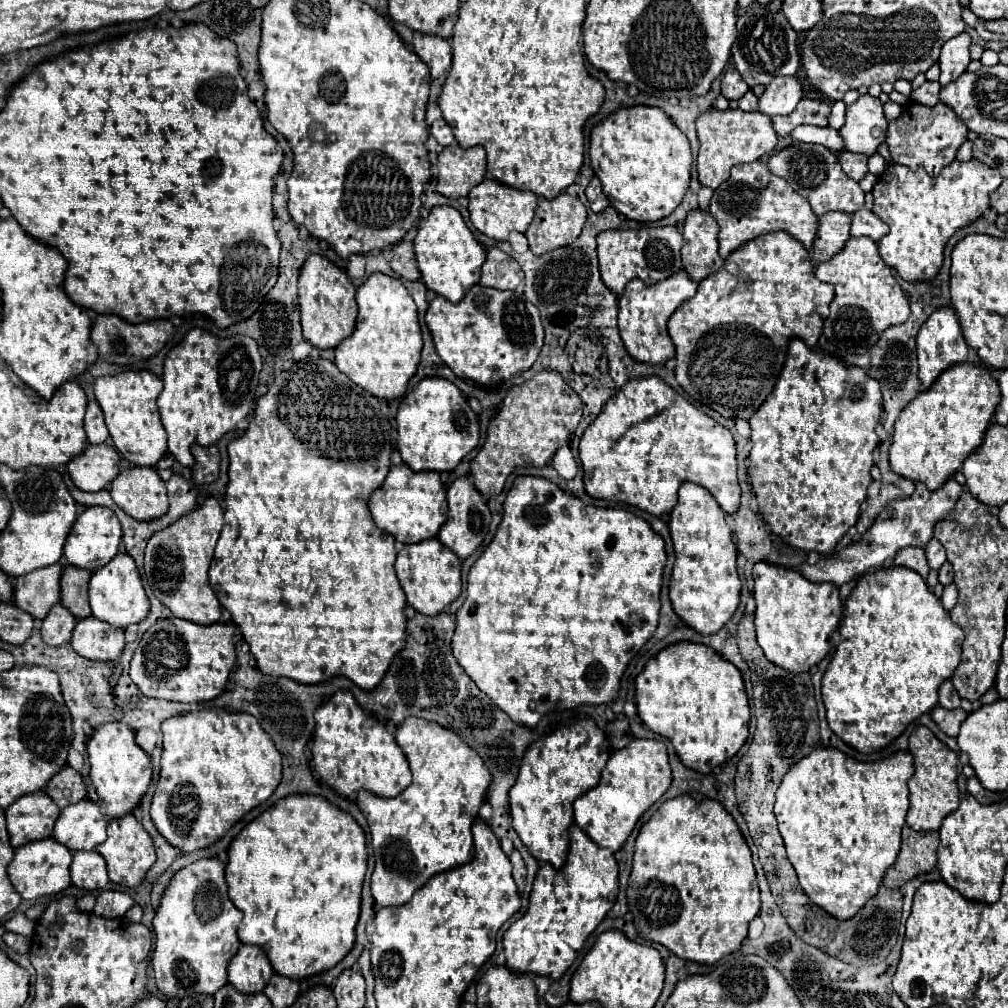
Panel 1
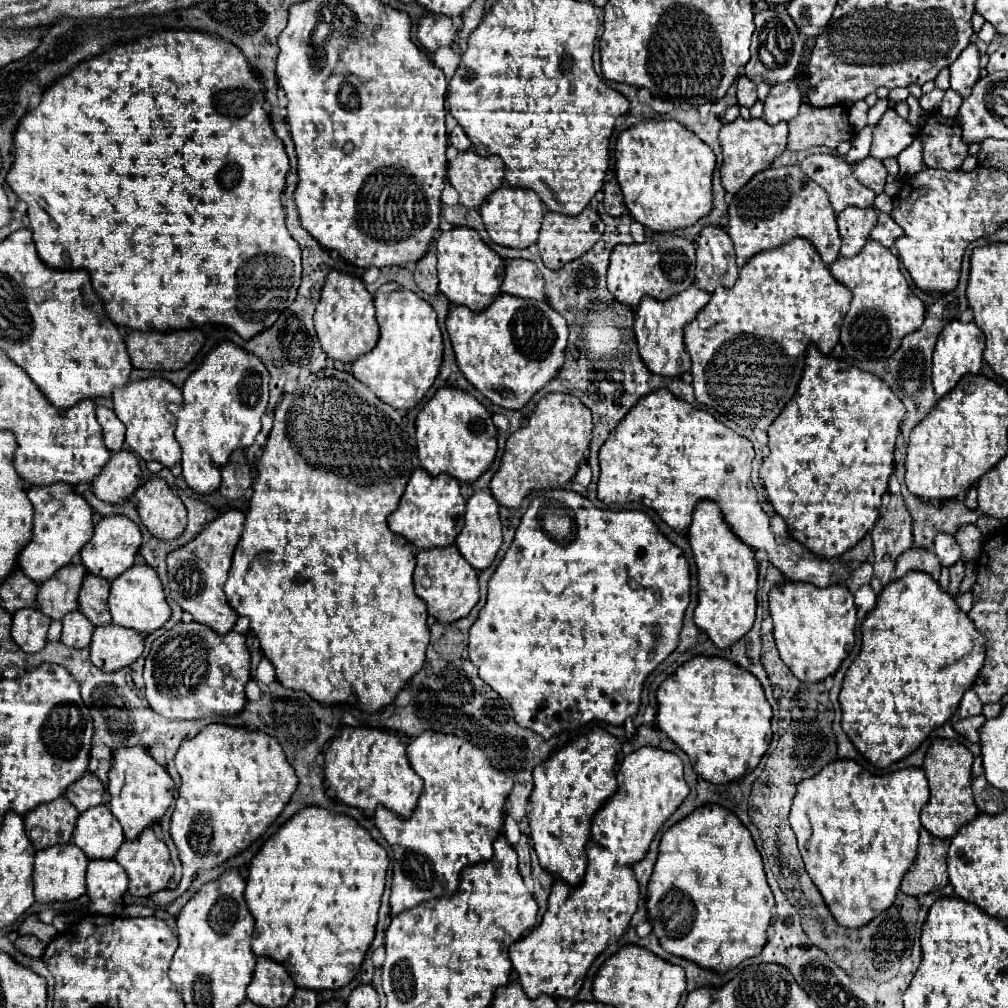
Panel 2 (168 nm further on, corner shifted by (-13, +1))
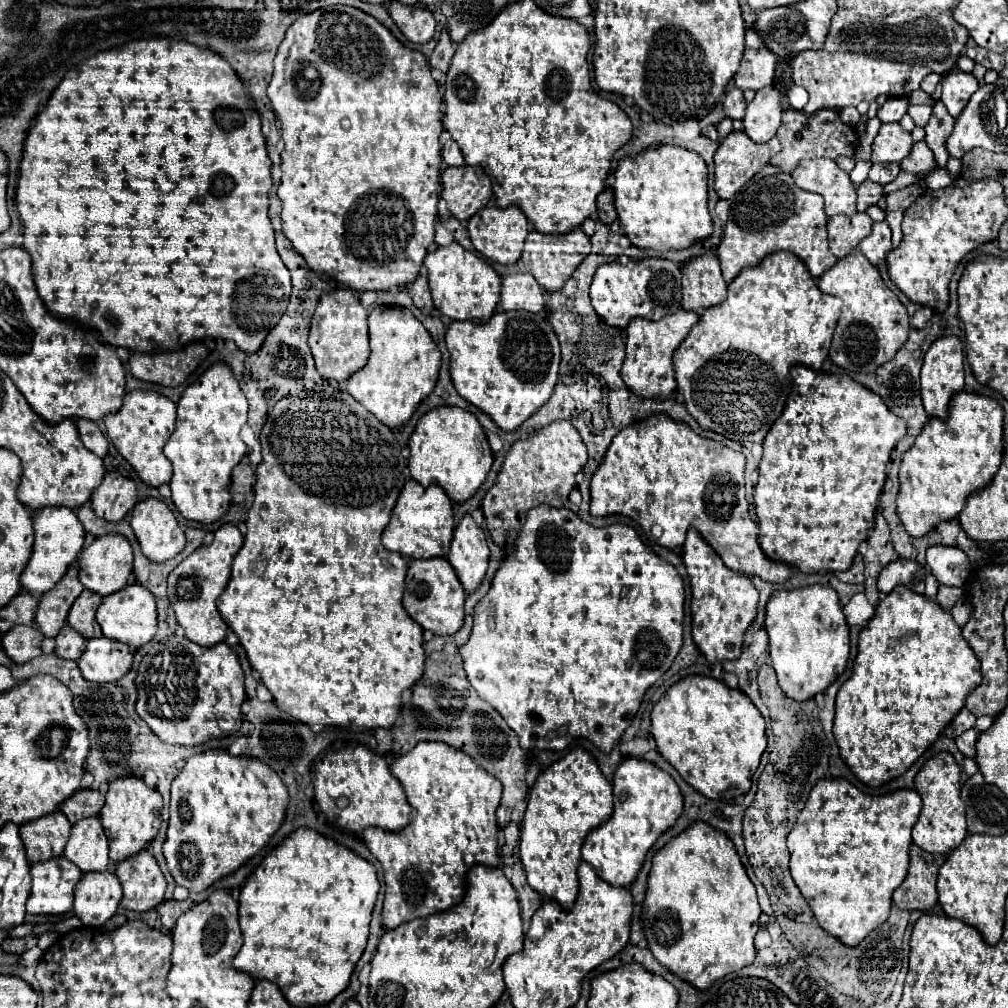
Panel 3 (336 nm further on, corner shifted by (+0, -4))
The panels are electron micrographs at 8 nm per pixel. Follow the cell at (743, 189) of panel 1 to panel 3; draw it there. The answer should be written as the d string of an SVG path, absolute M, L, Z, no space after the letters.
M776 173L742 189L732 197L730 219L724 227L720 245L716 247L724 281L730 283L740 269L758 265L766 255L780 249L796 253L808 265L810 275L818 279L836 263L836 257L828 249L826 221L824 199L818 193L808 193L796 187L788 173Z

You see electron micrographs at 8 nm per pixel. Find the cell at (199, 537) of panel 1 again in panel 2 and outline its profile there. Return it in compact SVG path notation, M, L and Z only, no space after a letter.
M229 510L223 516L215 518L211 526L207 524L199 538L193 538L187 546L171 552L167 556L169 566L169 588L173 600L179 602L179 606L193 616L195 622L205 624L207 628L215 630L217 634L227 634L233 630L237 622L237 612L229 606L223 586L227 582L227 574L231 568L231 558L235 552L235 546L241 538L245 524L245 514L239 510Z

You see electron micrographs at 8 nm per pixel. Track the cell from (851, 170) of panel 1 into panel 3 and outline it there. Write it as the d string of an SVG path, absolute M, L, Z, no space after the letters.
M866 179L856 187L856 193L858 193L858 211L866 211L866 207L878 203L878 199L884 195L884 187Z

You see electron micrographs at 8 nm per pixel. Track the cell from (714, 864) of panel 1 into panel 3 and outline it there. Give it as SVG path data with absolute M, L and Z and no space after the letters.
M704 821L692 823L690 829L684 829L654 853L644 897L642 931L652 955L666 969L692 983L694 987L708 989L714 981L754 961L754 935L760 929L760 913L762 911L756 899L756 887L748 879L736 847L728 835L724 835L724 831L718 831Z

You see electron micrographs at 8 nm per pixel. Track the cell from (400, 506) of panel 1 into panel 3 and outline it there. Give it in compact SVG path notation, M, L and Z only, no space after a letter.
M414 479L406 481L394 509L388 527L382 533L382 543L390 551L398 551L410 559L430 559L430 557L444 557L448 555L450 541L454 531L454 515L452 515L452 501L438 485L422 487Z

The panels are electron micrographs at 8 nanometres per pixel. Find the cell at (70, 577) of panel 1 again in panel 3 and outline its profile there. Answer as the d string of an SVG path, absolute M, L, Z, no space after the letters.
M84 589L76 597L76 601L68 613L68 625L74 627L84 639L92 639L92 637L102 635L102 629L96 623L96 609L100 603L102 603L100 595Z

